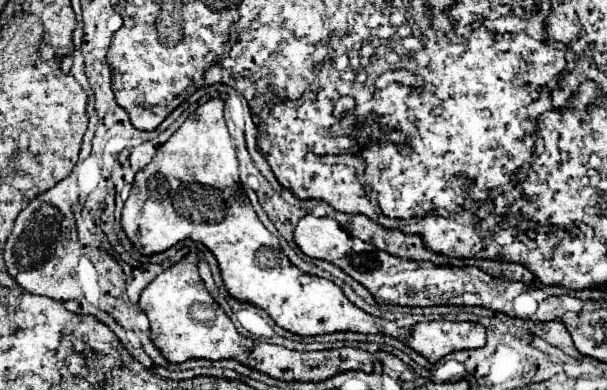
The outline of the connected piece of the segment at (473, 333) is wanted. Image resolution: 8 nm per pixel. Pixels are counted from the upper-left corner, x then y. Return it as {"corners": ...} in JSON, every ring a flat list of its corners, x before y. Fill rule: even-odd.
{"corners":[[211,99,191,113,169,141,161,145,153,161,135,175,121,225,141,255,161,253,183,239,203,243,215,255,231,297,267,311,279,327,301,337,337,331,383,333,405,341,429,363,437,363,453,351,485,345,485,327,479,323,429,321,405,331,391,321,357,309,335,283,293,267,283,255,279,239,257,219,241,187,235,145,223,119,221,99],[197,183,205,187,197,187]]}

